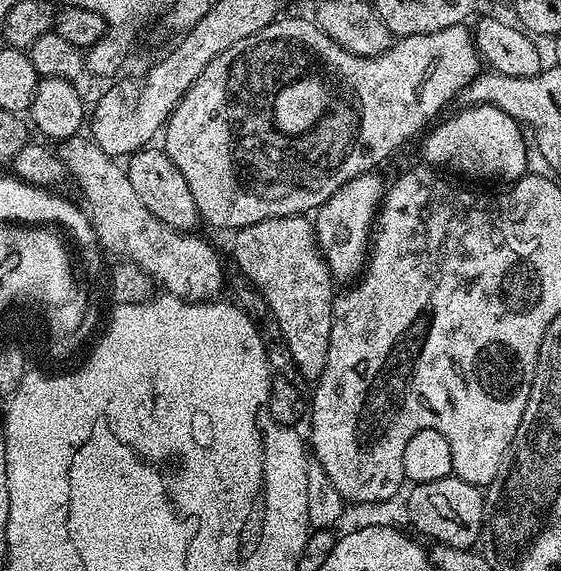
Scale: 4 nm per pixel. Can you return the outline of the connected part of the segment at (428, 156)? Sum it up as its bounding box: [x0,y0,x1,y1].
[423,105,530,184]

